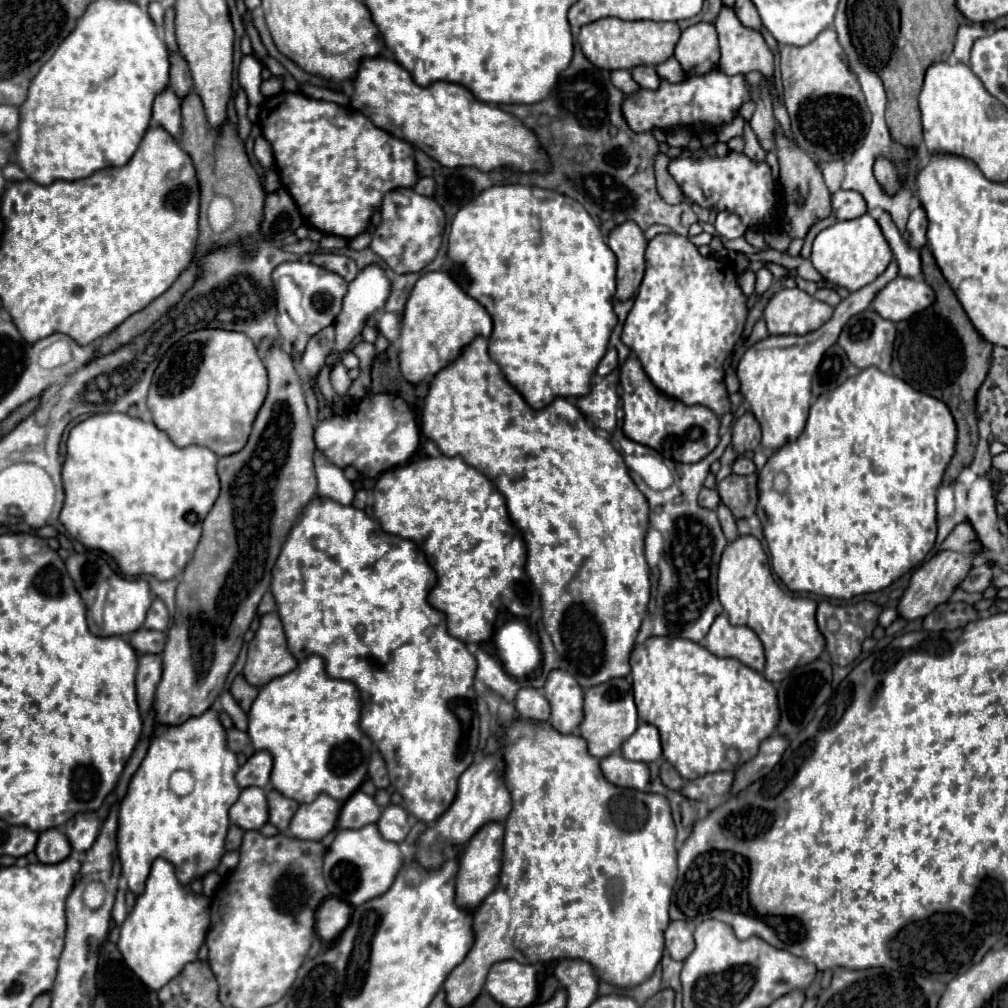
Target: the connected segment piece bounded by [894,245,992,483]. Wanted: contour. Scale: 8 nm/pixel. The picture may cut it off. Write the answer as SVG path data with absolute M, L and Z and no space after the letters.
M928 245L920 249L922 257L922 275L924 281L934 289L936 301L932 303L930 309L914 315L908 321L898 323L898 337L896 337L896 359L894 359L894 373L908 381L916 391L922 391L926 395L932 395L940 401L944 401L954 415L956 427L958 427L958 439L956 439L956 453L952 461L946 467L944 473L944 483L956 481L958 473L962 467L970 465L974 457L974 445L970 437L970 425L968 417L974 411L974 395L976 389L982 385L988 367L990 367L990 357L992 357L992 345L986 343L974 325L970 323L966 311L962 309L960 301L956 299L954 291L950 289L948 281L940 273L934 255Z

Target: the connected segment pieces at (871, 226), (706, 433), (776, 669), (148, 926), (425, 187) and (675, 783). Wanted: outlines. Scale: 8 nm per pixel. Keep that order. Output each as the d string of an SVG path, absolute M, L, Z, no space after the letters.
M864 213L858 219L836 221L828 229L820 231L812 243L810 261L816 267L816 271L822 275L822 279L832 283L834 287L842 287L854 293L864 285L872 283L876 277L880 277L880 273L888 269L892 261L892 249L884 239L876 219Z
M636 357L626 359L620 369L620 385L622 385L622 409L624 409L624 425L622 431L628 439L648 445L656 449L662 457L678 461L678 463L696 463L704 459L718 445L718 417L704 405L684 405L682 401L670 399L660 393L648 375L644 373L640 361Z
M738 537L724 549L718 573L718 597L732 625L746 625L760 637L766 651L766 679L778 683L794 667L808 665L808 661L818 659L824 651L824 637L814 621L818 605L810 599L792 599L784 593L774 581L768 557L756 537Z
M156 859L142 895L138 895L132 913L126 917L120 929L118 949L124 963L148 985L150 989L162 989L172 977L176 977L186 963L196 961L198 949L206 937L210 925L210 903L206 897L188 893L176 879L172 863Z
M422 177L422 179L418 179L418 183L412 189L416 193L420 193L420 195L432 197L432 193L434 193L434 179L432 177Z
M662 763L660 765L660 779L662 783L668 787L668 789L674 789L674 791L680 791L684 787L684 779L678 775L678 771L670 765L670 763Z

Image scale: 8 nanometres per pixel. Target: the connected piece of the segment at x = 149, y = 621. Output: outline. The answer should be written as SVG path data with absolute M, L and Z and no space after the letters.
M154 599L152 601L152 607L150 607L148 615L146 615L144 627L146 629L156 629L156 631L166 631L168 621L170 621L170 615L168 615L166 605L160 599Z

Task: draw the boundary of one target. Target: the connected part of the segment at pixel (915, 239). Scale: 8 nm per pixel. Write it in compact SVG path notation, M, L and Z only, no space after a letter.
M916 207L910 213L910 221L908 221L908 231L910 231L910 245L920 249L926 243L926 229L928 229L928 219L926 219L926 211L924 207Z

